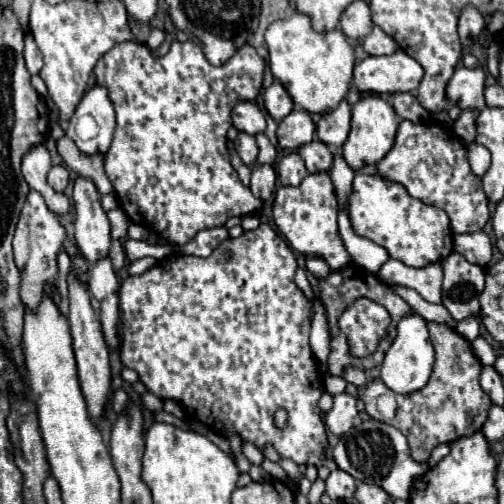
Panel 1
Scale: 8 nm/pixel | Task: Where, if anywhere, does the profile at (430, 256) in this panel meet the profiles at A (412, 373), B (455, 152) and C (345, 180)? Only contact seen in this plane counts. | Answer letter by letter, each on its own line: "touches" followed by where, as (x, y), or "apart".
A: apart
B: touches (419, 199)
C: touches (351, 190)

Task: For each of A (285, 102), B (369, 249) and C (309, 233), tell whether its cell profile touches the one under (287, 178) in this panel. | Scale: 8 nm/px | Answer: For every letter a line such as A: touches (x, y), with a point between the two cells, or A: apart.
A: apart
B: apart
C: touches (297, 185)

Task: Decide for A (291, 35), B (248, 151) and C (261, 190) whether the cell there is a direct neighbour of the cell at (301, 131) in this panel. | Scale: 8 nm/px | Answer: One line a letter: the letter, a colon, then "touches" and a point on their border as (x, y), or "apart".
A: touches (303, 109)
B: apart
C: apart

